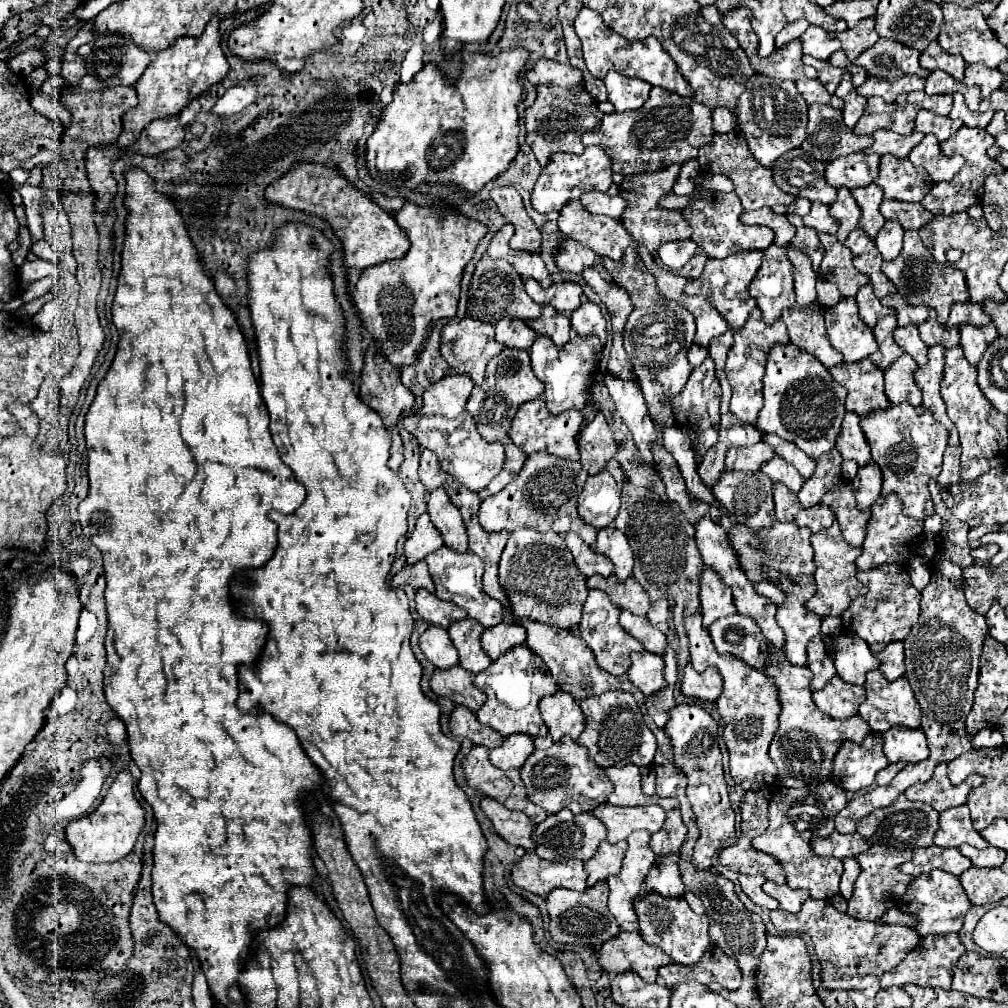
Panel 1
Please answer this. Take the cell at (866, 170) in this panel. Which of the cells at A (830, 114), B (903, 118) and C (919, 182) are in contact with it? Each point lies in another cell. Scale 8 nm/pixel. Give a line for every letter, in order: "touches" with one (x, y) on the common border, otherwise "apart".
A: touches (844, 155)
B: apart
C: touches (878, 170)

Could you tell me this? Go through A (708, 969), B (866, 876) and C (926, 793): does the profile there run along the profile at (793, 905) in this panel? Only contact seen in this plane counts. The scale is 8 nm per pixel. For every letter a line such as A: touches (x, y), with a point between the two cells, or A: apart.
A: apart
B: apart
C: apart

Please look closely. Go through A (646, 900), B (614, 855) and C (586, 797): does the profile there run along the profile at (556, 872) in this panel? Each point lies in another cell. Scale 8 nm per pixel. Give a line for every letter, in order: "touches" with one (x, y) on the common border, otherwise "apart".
A: apart
B: touches (586, 873)
C: apart

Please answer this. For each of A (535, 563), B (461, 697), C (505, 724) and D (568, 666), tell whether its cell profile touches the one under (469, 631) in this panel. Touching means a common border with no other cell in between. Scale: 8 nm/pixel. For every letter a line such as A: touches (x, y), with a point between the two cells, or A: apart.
A: apart
B: touches (466, 669)
C: touches (484, 669)
D: apart

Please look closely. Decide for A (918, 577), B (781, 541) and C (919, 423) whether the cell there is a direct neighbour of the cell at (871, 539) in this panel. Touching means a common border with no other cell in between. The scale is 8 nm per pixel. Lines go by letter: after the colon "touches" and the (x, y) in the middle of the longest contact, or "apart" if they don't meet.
A: touches (911, 558)
B: apart
C: touches (902, 506)

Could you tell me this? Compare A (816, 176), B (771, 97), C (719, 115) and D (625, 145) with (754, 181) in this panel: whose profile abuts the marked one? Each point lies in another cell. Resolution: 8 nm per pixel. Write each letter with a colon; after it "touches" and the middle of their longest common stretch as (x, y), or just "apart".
A: touches (778, 186)
B: touches (750, 150)
C: touches (726, 132)
D: touches (704, 145)

